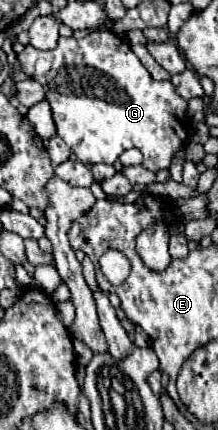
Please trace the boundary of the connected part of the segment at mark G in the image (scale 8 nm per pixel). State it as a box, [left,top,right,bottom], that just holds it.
[18,30,190,172]

